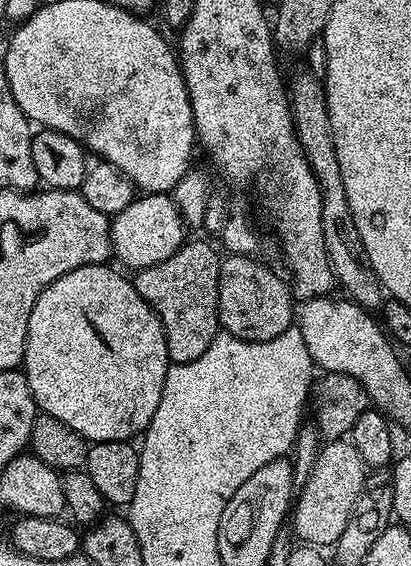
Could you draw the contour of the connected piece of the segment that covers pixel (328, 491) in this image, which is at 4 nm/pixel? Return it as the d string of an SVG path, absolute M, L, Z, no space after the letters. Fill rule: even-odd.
M350 440L327 441L316 457L315 469L297 493L293 505L293 528L300 542L320 547L334 546L363 490L365 466Z

